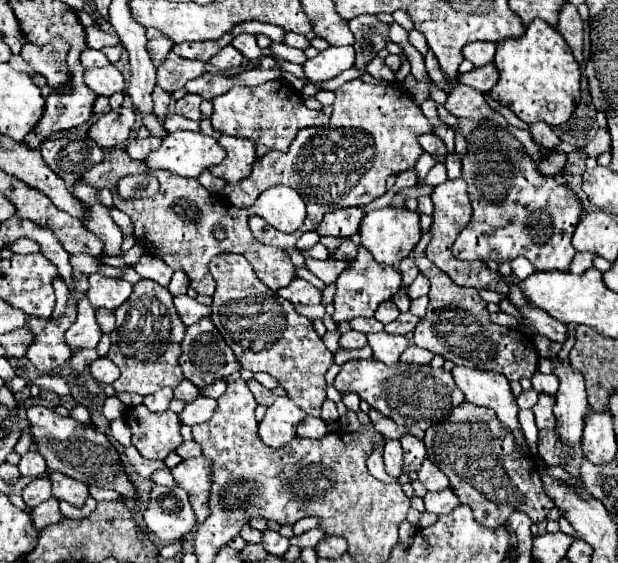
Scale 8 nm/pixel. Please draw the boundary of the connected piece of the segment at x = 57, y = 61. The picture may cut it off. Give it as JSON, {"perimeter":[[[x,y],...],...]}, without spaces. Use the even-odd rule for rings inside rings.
{"perimeter":[[[55,38],[51,44],[45,44],[43,48],[25,42],[21,56],[37,74],[47,78],[51,90],[59,90],[59,86],[67,86],[67,52],[69,44],[61,38]]]}

